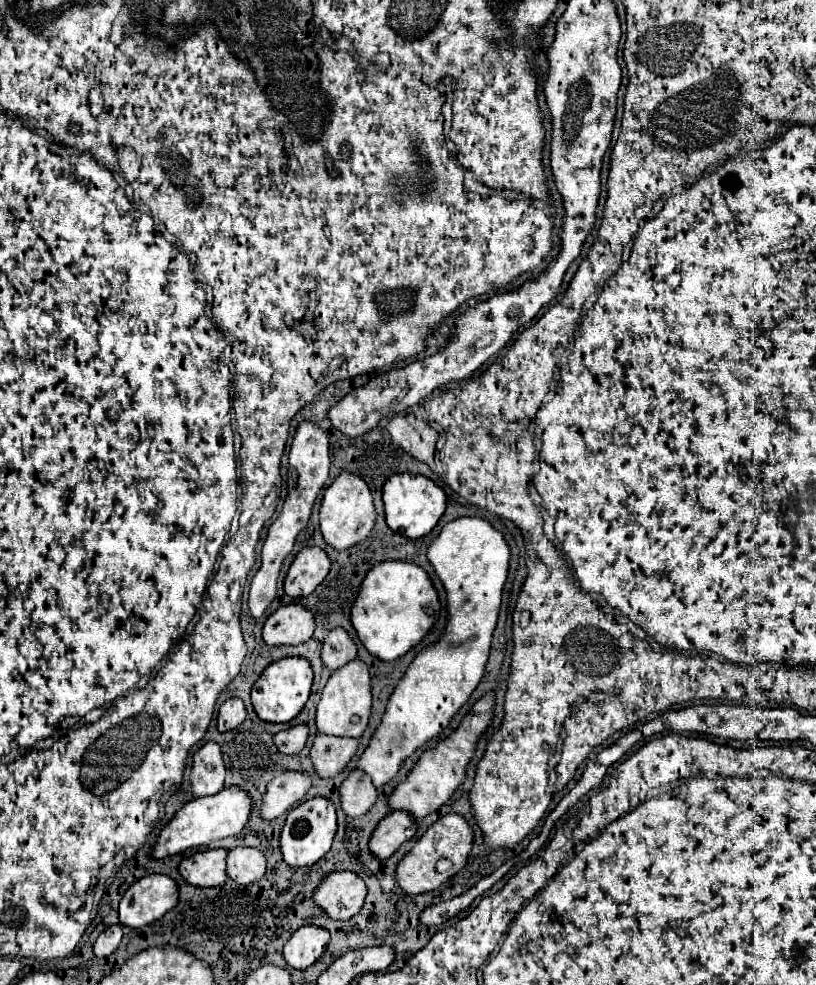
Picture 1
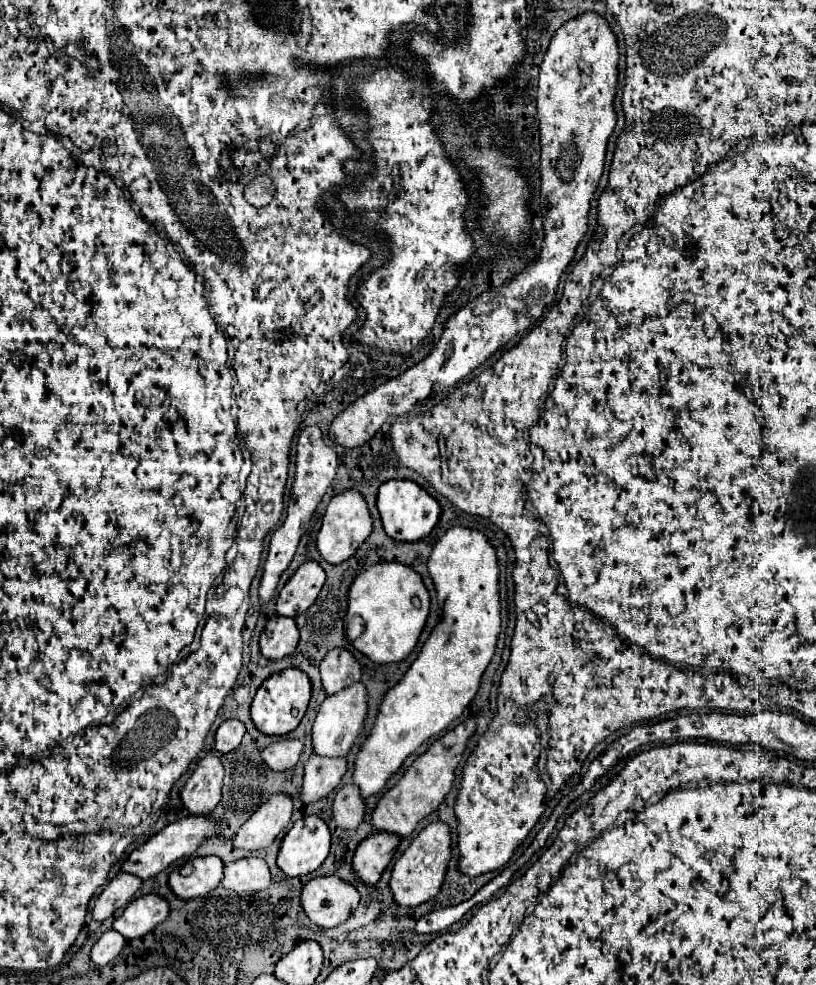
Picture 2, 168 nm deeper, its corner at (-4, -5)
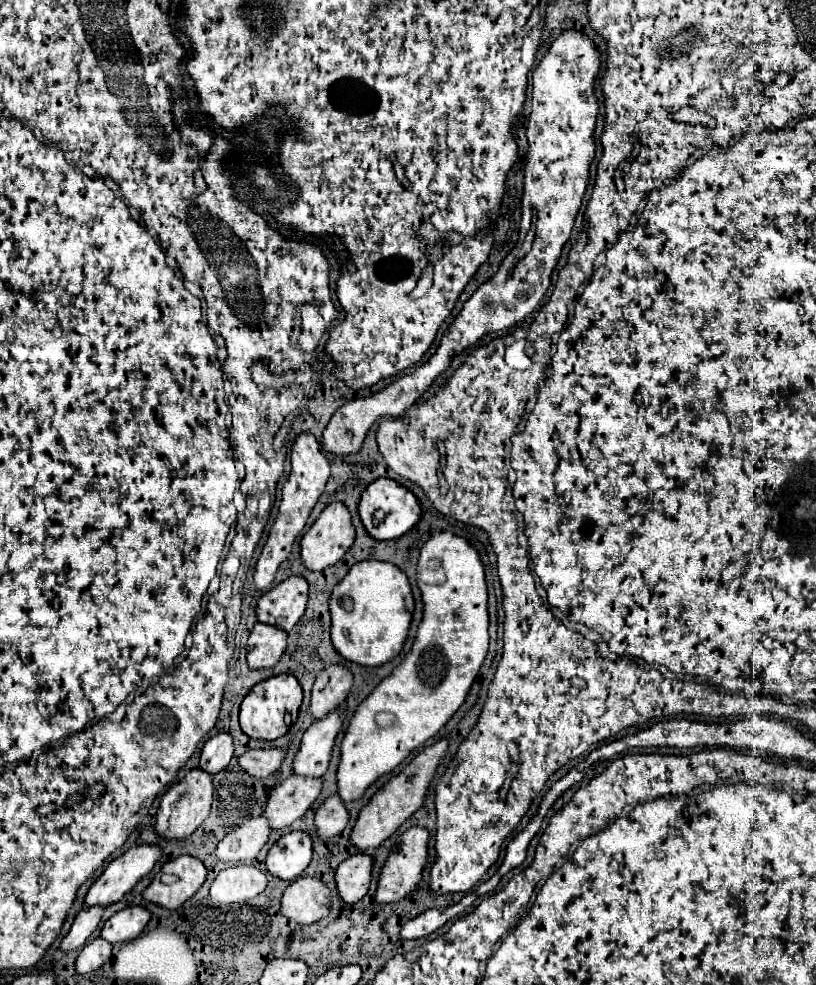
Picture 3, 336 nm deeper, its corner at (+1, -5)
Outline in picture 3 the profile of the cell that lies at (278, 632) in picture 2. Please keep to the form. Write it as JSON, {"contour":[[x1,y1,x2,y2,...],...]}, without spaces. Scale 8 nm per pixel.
{"contour":[[256,623,250,637,248,637,248,665,250,669,266,669,280,661,282,653,286,651,288,633,284,629,276,629,272,625]]}

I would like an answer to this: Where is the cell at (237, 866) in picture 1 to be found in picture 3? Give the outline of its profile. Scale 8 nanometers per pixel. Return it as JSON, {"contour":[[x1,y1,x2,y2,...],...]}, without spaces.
{"contour":[[232,865,212,881,210,897,216,903,244,903,268,885,266,875,254,865]]}

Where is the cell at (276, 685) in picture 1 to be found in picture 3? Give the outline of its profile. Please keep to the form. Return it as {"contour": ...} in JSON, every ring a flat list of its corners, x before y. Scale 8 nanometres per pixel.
{"contour":[[276,675,270,677,250,689,250,693,244,697,240,705,240,725,242,731,252,737,252,739,264,739,264,741,274,741,282,737,288,727,284,723,284,711,292,713,292,719,298,715,298,707,302,705,302,687,296,681,296,677,290,675]]}

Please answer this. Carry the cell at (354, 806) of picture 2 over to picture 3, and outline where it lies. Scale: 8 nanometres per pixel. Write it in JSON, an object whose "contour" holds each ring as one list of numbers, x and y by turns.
{"contour":[[334,793,334,795,330,795,330,797,316,809,314,823,316,823,318,835,324,837,324,839,328,839,328,837,340,835,342,829,346,827,348,819,350,819,350,815,348,815,346,805,342,803,340,795]]}

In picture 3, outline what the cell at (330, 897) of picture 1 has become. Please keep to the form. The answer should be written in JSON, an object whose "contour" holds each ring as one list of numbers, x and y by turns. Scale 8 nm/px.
{"contour":[[298,877,284,891,282,915,300,923,312,925,330,913,330,889,314,877]]}

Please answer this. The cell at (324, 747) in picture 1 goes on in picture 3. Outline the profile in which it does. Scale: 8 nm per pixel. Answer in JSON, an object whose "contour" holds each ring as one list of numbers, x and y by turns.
{"contour":[[290,775,280,785,276,785,264,809,264,815,268,817,272,829,288,827,292,821,300,819,316,801,320,791,322,791,320,777]]}

